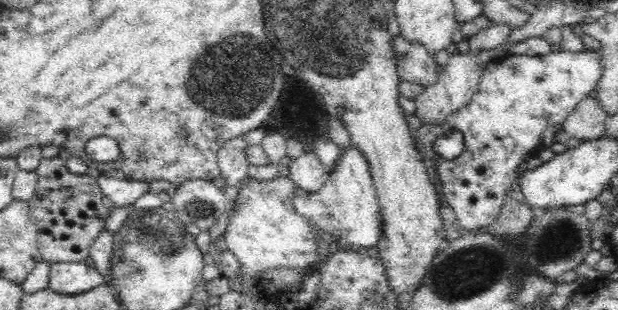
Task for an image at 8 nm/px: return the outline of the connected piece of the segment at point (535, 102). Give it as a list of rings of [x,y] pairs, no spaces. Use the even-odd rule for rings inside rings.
[[[560,49],[542,56],[505,55],[488,63],[480,77],[476,94],[468,105],[444,117],[442,123],[424,125],[418,131],[410,131],[421,161],[424,161],[426,168],[434,165],[447,207],[453,210],[464,229],[484,231],[500,215],[502,205],[518,177],[516,172],[522,159],[537,154],[542,148],[542,133],[555,125],[562,125],[577,105],[596,90],[602,75],[602,61],[599,53],[593,50],[572,52]],[[448,131],[459,131],[464,136],[464,151],[451,160],[438,157],[434,150],[434,141],[448,135]]]

